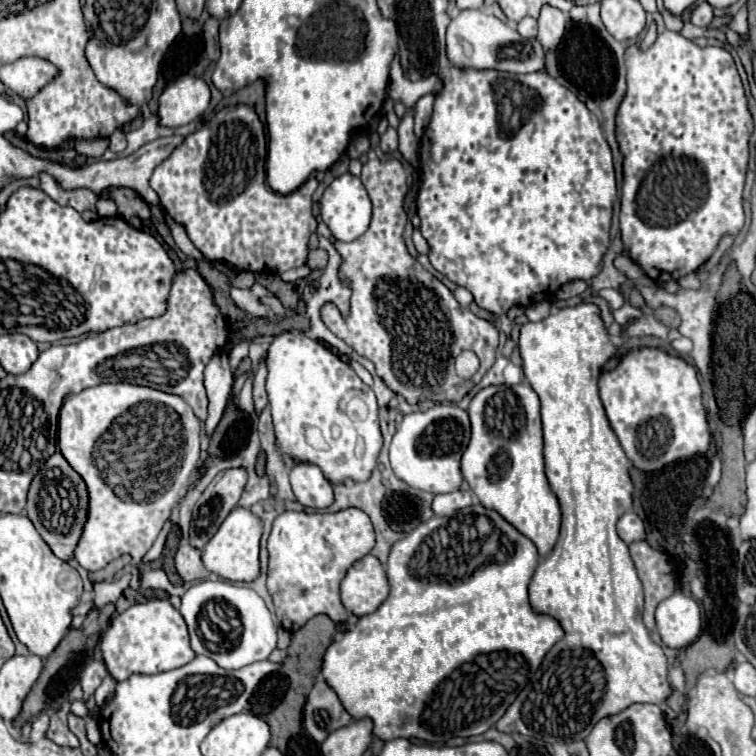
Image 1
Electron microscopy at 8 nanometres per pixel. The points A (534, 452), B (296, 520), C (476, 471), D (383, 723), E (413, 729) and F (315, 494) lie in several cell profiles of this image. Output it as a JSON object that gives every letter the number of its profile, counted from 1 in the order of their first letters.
{"A":1,"B":2,"C":1,"D":3,"E":3,"F":4}

